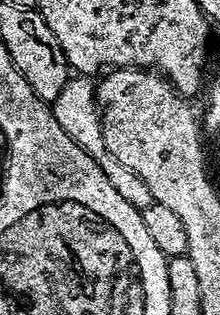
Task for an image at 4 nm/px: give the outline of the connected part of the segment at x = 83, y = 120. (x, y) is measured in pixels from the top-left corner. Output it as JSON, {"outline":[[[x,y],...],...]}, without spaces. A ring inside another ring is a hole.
{"outline":[[[79,74],[69,77],[66,86],[62,88],[62,93],[52,101],[50,106],[55,114],[55,120],[88,156],[94,158],[96,164],[106,174],[108,181],[115,186],[121,196],[126,198],[135,208],[141,210],[148,208],[154,202],[149,186],[128,167],[122,166],[106,148],[102,116],[96,99],[96,89],[95,81],[91,77]]]}

